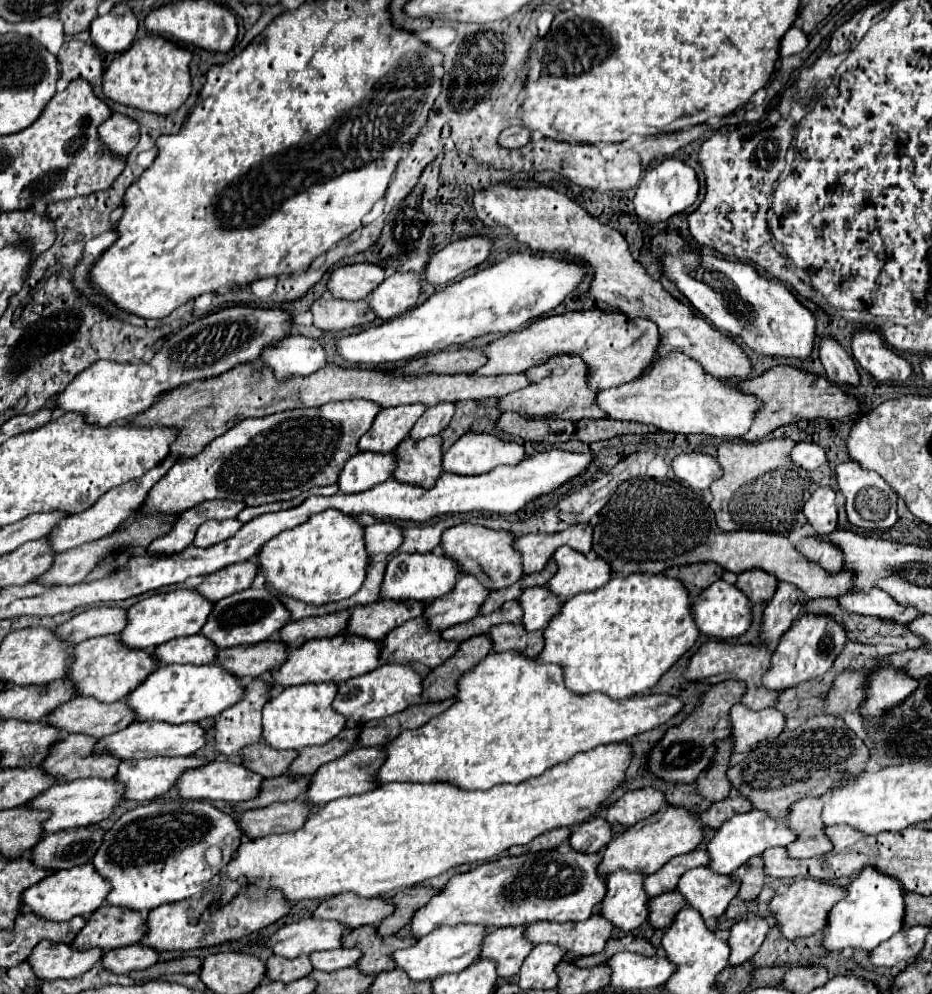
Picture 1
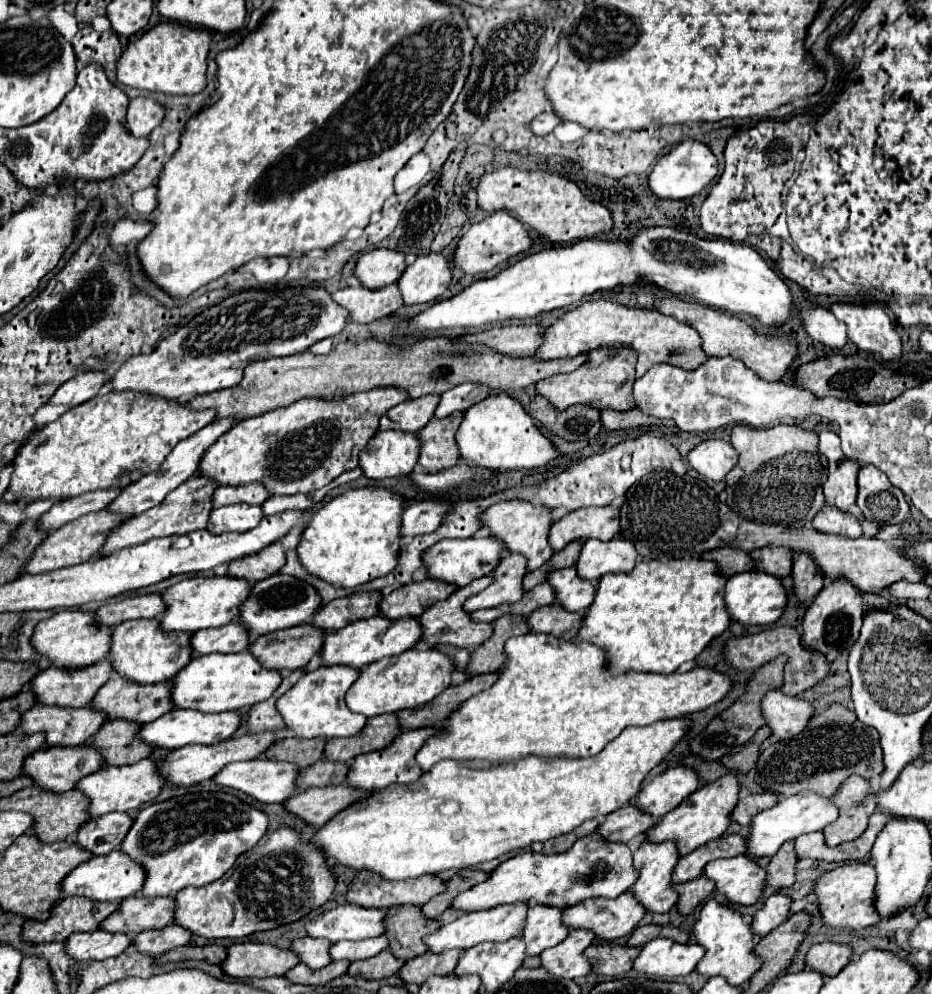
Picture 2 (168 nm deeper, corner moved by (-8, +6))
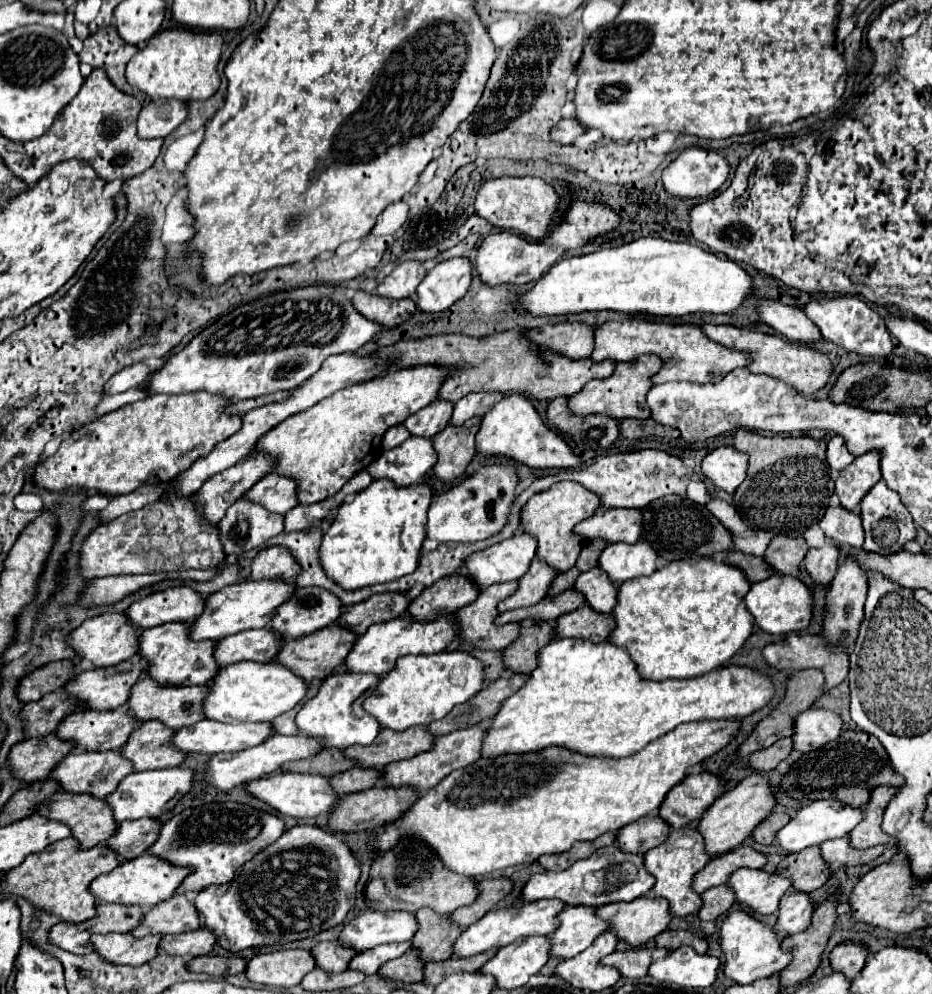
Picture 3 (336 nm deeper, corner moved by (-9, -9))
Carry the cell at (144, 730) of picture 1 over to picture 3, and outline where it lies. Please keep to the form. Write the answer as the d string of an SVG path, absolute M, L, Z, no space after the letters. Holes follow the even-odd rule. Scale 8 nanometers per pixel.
M200 720L192 726L180 728L170 742L184 754L212 756L218 752L238 752L250 746L258 746L270 736L270 732L270 722L218 724L214 720Z

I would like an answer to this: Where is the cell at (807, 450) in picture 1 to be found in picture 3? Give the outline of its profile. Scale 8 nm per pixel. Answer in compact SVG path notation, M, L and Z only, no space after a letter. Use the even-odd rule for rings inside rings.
M832 436L828 440L826 460L828 460L832 470L844 470L854 460L854 456L846 450L846 444L844 444L844 440L840 436Z

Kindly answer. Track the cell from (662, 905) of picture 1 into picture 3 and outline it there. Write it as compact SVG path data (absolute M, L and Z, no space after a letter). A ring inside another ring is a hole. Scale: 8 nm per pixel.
M714 886L702 894L702 908L698 912L700 920L716 920L734 904L734 894L728 886Z

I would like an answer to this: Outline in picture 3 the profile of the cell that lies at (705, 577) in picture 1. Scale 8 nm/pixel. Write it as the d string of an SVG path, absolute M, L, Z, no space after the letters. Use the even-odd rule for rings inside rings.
M736 550L728 552L724 562L740 568L746 574L748 582L760 582L760 580L766 580L774 574L774 572L770 572L770 566L764 562L764 558L756 558L756 556L744 554L744 552L736 552Z

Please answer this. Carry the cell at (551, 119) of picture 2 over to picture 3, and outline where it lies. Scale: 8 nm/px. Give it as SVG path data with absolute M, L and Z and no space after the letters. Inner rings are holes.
M560 120L552 130L550 130L550 140L558 142L558 144L570 144L576 136L580 136L584 132L584 128L574 120Z

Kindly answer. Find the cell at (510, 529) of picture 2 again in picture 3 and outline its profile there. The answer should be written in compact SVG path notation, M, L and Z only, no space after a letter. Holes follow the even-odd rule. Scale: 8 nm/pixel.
M558 482L554 484L554 488L534 494L528 500L528 504L520 512L520 524L522 532L530 534L536 540L536 558L544 560L554 572L566 572L576 564L578 554L586 544L586 540L578 540L572 530L580 520L592 516L596 510L600 510L598 500L594 500L594 496L586 492L586 488L574 482Z

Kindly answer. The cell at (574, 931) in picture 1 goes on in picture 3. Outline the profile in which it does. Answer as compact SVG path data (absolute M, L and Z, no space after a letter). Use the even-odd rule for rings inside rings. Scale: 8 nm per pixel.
M654 896L600 906L596 908L596 916L610 924L610 932L614 932L618 940L634 948L652 942L670 922L666 900L654 900Z

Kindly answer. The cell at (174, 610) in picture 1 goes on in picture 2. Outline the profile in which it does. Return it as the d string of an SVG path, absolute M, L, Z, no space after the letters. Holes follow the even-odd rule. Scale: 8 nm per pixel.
M191 577L185 579L173 587L169 587L163 593L163 599L167 603L167 611L161 617L161 627L165 631L199 631L207 627L221 627L231 623L237 613L241 611L241 601L249 597L249 589L253 589L253 583L241 579L241 577ZM179 627L193 627L193 629L179 629Z

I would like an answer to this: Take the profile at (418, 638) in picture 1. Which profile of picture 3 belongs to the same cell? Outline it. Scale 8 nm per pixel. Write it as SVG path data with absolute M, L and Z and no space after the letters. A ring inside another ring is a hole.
M518 582L510 584L494 584L490 588L482 588L478 598L466 606L462 606L458 612L454 612L454 624L458 624L458 638L466 644L472 644L478 650L504 650L508 644L512 644L518 638L518 624L506 624L506 626L494 626L494 618L498 616L496 604L510 596L516 590Z

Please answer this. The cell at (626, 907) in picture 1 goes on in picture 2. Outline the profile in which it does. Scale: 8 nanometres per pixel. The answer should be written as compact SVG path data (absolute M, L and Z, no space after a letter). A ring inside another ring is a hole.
M643 841L639 845L639 849L633 855L635 867L639 869L639 879L637 883L631 887L631 891L635 893L635 897L643 903L643 907L647 911L653 913L667 913L671 907L675 907L677 903L677 891L673 889L673 869L679 861L679 849L675 845L675 841L663 841L663 843L653 843L653 841Z

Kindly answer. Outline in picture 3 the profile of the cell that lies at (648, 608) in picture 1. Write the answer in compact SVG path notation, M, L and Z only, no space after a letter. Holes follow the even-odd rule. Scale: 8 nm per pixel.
M702 558L696 562L688 562L688 560L676 560L666 564L664 568L656 570L650 576L638 578L638 580L628 580L626 584L622 584L618 588L618 598L616 598L616 606L612 610L614 616L614 630L610 632L610 644L616 644L620 648L626 648L630 658L634 660L634 664L638 666L638 674L644 680L668 680L668 678L692 678L692 676L702 676L714 668L724 666L744 644L744 640L752 634L752 626L754 626L754 618L750 616L750 612L746 612L744 604L742 604L742 596L746 596L746 592L750 590L750 582L746 580L746 576L742 576L742 572L738 572L738 568L730 568L724 562L714 562L712 558Z

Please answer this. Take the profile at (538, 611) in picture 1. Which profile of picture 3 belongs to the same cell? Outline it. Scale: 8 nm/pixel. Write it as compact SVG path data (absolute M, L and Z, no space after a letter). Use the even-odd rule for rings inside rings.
M592 568L582 572L574 584L574 590L584 596L584 604L588 604L594 612L610 614L616 600L616 588L606 580L606 574L600 568Z

